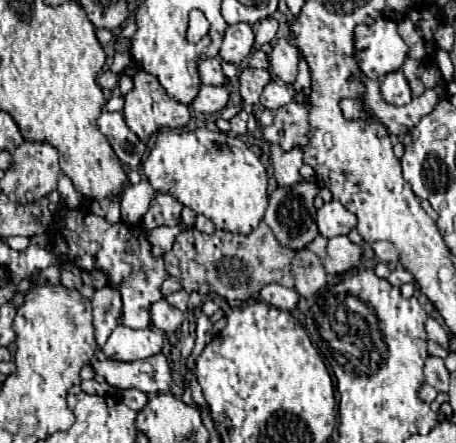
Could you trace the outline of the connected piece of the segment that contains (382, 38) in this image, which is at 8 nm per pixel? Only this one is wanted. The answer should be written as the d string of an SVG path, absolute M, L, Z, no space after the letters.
M377 17L371 25L357 25L353 35L359 69L369 79L401 69L407 57L407 45L399 37L397 23L389 17Z

